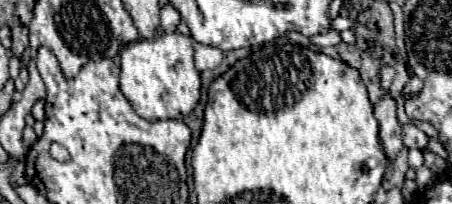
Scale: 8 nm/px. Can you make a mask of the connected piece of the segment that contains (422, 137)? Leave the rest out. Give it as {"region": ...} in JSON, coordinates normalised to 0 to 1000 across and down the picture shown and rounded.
{"region":[[[894,618],[894,716],[898,725],[938,735],[942,696],[947,696],[947,667],[934,637],[925,637],[920,618]]]}

